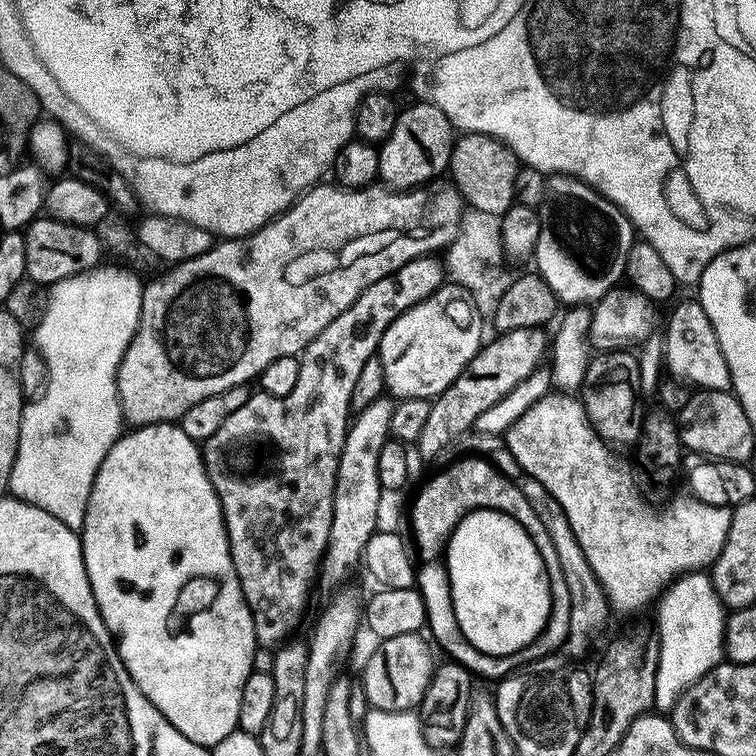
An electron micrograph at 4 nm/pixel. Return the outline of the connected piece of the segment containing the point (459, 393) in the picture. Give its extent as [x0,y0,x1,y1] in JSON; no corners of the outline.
[418,327,550,462]

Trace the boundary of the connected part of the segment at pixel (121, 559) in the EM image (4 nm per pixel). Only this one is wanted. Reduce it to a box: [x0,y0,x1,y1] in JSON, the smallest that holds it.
[82,422,258,750]

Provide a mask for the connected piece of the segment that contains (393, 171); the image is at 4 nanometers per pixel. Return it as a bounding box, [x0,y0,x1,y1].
[379,102,454,190]

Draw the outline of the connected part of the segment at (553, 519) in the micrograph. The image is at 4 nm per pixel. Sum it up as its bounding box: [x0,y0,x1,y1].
[463,430,610,656]

